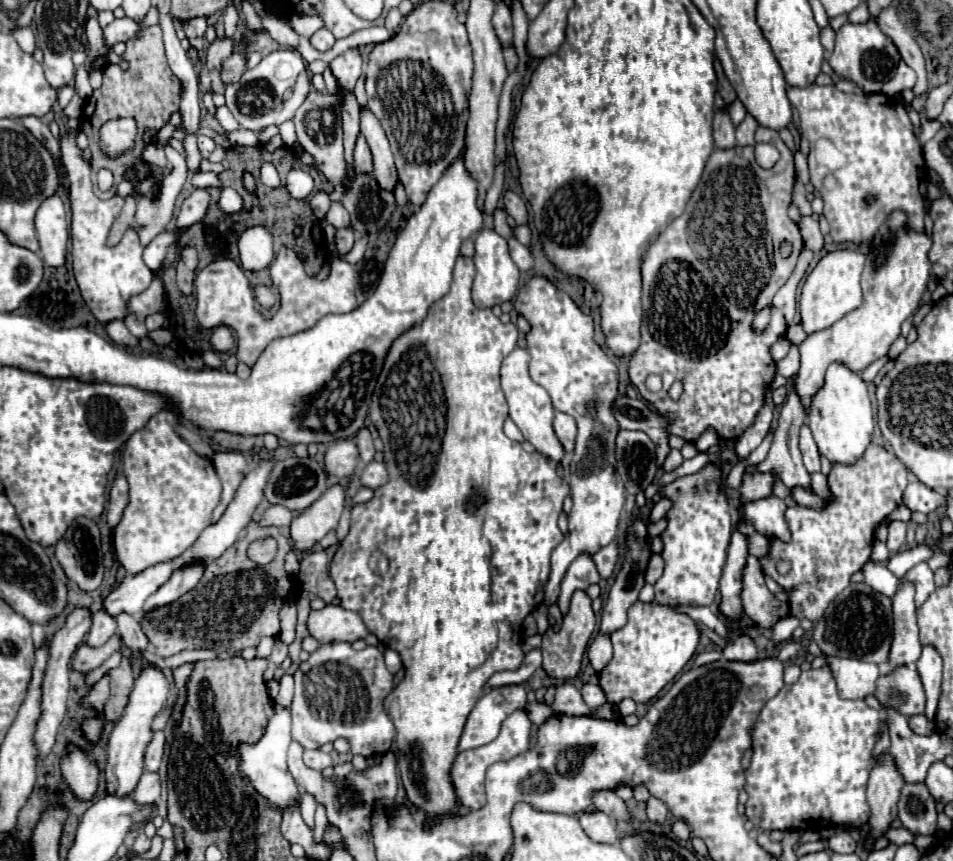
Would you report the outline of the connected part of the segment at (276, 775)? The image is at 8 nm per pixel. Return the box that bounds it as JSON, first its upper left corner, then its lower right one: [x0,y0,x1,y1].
[240,703,298,809]

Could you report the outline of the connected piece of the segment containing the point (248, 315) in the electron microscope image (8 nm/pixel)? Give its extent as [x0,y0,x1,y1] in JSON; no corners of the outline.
[194,247,356,367]

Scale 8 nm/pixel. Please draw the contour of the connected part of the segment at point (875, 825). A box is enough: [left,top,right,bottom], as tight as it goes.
[868,753,902,837]

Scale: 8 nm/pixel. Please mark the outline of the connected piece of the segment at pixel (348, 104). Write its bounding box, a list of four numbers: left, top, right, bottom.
[340,93,360,177]

